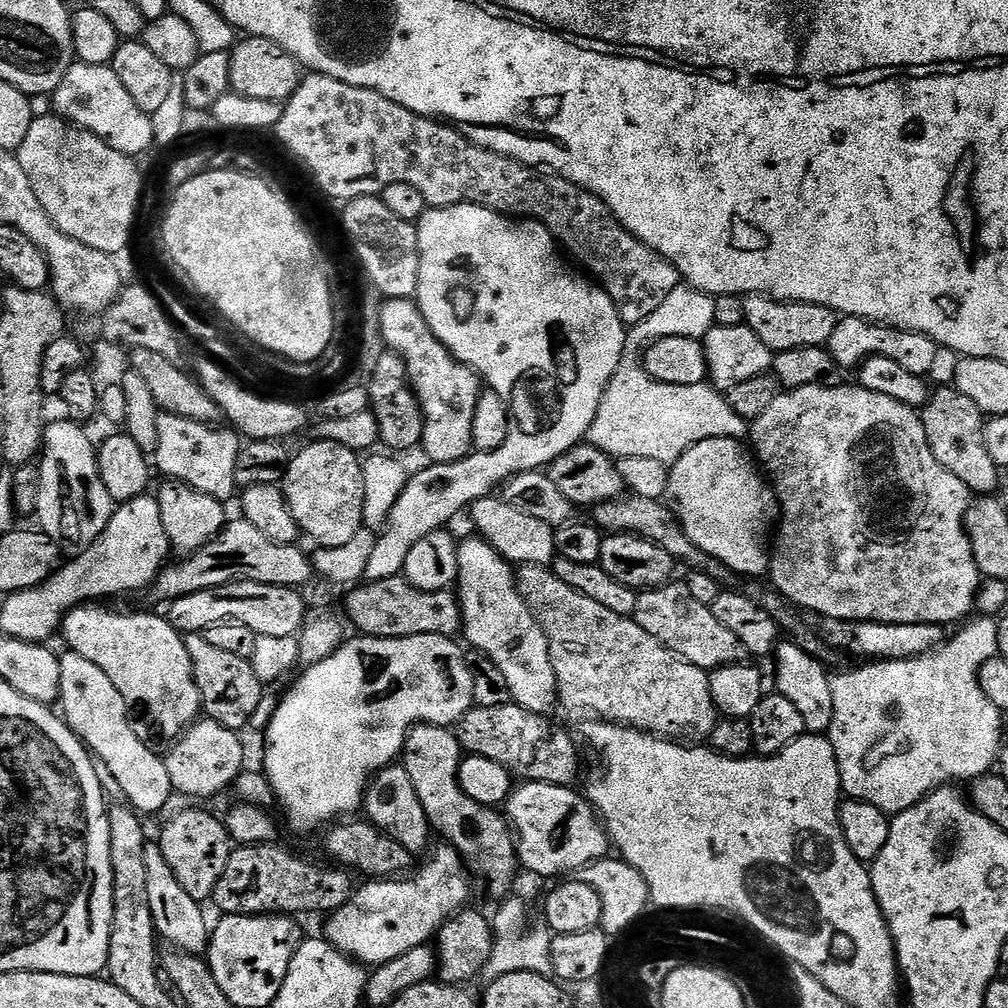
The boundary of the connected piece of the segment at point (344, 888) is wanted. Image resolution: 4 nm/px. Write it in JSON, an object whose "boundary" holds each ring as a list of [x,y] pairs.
{"boundary":[[[279,843],[233,847],[230,862],[226,862],[226,870],[222,870],[222,878],[218,878],[211,898],[217,913],[225,916],[287,914],[296,918],[299,912],[331,914],[346,906],[353,894],[354,883],[343,867],[323,868],[280,847]]]}

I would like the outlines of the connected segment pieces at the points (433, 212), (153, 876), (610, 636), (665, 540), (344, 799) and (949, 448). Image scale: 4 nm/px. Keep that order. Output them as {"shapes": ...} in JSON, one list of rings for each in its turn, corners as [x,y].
{"shapes":[[[[459,204],[449,208],[428,208],[418,221],[416,233],[420,243],[420,273],[418,274],[418,290],[414,299],[420,305],[420,312],[426,318],[430,330],[434,330],[438,342],[442,342],[442,346],[446,346],[448,353],[459,364],[471,368],[491,391],[498,393],[504,399],[508,407],[510,423],[506,434],[506,442],[502,442],[502,446],[498,446],[498,450],[490,450],[489,452],[473,451],[472,455],[453,464],[429,463],[428,468],[422,469],[421,472],[413,471],[409,475],[408,484],[402,490],[398,502],[394,502],[394,510],[390,510],[390,518],[387,524],[377,535],[374,551],[371,554],[369,564],[366,566],[365,577],[369,581],[400,576],[404,570],[406,554],[410,554],[414,542],[422,542],[422,538],[426,538],[426,534],[441,531],[445,526],[448,526],[448,523],[463,508],[464,511],[471,509],[475,500],[481,500],[493,495],[510,478],[514,478],[523,472],[547,469],[548,465],[554,462],[554,458],[566,454],[566,450],[570,450],[576,444],[581,443],[587,437],[590,426],[594,422],[594,414],[598,414],[602,394],[606,390],[614,370],[618,370],[620,359],[624,357],[624,345],[626,343],[626,325],[624,319],[618,314],[616,303],[609,298],[607,292],[600,287],[599,283],[593,282],[583,275],[580,275],[581,277],[575,276],[564,265],[565,257],[558,247],[557,240],[550,234],[550,230],[539,224],[537,220],[503,216],[500,212],[482,206]]],[[[156,842],[149,843],[146,850],[146,890],[150,894],[150,914],[154,914],[157,937],[177,952],[203,957],[208,950],[210,920],[208,924],[200,909],[203,908],[201,901],[190,898],[190,894],[182,890],[178,878],[174,878],[174,870],[170,870],[166,858],[162,858],[162,850]]],[[[521,567],[518,583],[524,600],[544,627],[561,709],[585,712],[588,716],[596,716],[592,718],[597,721],[622,724],[673,742],[704,742],[709,739],[718,721],[718,713],[705,669],[675,656],[665,644],[658,642],[658,638],[642,630],[633,617],[614,614],[614,610],[606,610],[606,606],[594,602],[594,598],[578,594],[578,590],[566,586],[566,582],[547,567]]],[[[625,494],[618,500],[610,502],[602,502],[595,505],[591,509],[591,519],[597,528],[608,534],[617,532],[631,532],[634,536],[640,536],[644,540],[654,542],[658,546],[662,546],[662,550],[666,550],[666,554],[670,554],[673,561],[689,564],[687,567],[692,570],[699,570],[710,574],[710,578],[719,580],[721,585],[728,586],[734,573],[731,568],[727,568],[721,560],[716,560],[712,556],[706,555],[697,544],[695,544],[689,536],[684,533],[684,527],[680,519],[674,514],[671,506],[664,500],[655,500],[654,498],[642,498]]],[[[418,634],[417,636],[403,636],[402,638],[382,638],[381,636],[361,635],[360,640],[345,639],[340,649],[330,658],[322,658],[322,662],[309,664],[303,669],[304,673],[292,684],[292,689],[285,696],[279,697],[279,704],[272,720],[266,729],[268,745],[264,748],[264,765],[262,771],[267,776],[272,795],[277,805],[284,807],[284,816],[288,824],[296,832],[312,832],[315,828],[323,829],[341,818],[351,817],[352,811],[359,809],[364,802],[364,793],[368,791],[368,784],[376,773],[395,764],[401,759],[404,743],[409,732],[418,724],[439,724],[441,726],[455,726],[460,719],[473,707],[472,687],[470,686],[470,670],[464,661],[465,649],[460,649],[457,642],[450,636],[438,634]]],[[[955,386],[940,388],[931,393],[928,403],[920,412],[920,420],[926,430],[926,438],[930,442],[930,450],[934,450],[934,458],[954,478],[962,478],[962,482],[973,494],[992,494],[1000,484],[1001,469],[997,468],[994,458],[990,458],[990,450],[986,450],[984,441],[984,425],[986,417],[981,408],[974,406],[966,394],[962,394]]]]}

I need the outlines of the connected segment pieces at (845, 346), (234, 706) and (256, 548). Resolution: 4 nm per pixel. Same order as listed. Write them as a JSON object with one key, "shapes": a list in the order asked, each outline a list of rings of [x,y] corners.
{"shapes":[[[[845,316],[840,319],[838,326],[834,326],[834,334],[830,334],[827,350],[845,370],[855,369],[869,360],[871,356],[885,356],[894,358],[898,366],[910,370],[910,374],[922,377],[929,375],[928,371],[936,364],[938,345],[931,338],[921,332],[904,332],[901,328],[890,328],[882,324],[873,324],[870,320],[863,320],[857,316]]],[[[202,634],[185,635],[184,645],[190,654],[192,673],[198,686],[200,707],[203,715],[214,722],[222,722],[222,726],[226,726],[227,728],[237,730],[247,729],[250,725],[252,715],[258,709],[258,704],[264,695],[266,695],[266,685],[258,678],[258,674],[254,674],[252,661],[246,658],[238,658],[235,654],[230,654],[223,650],[218,650],[214,646],[210,646],[210,642],[206,642],[206,638]]],[[[243,518],[225,523],[224,529],[215,536],[202,550],[192,556],[185,556],[161,568],[154,581],[156,596],[163,602],[171,602],[186,594],[198,590],[217,588],[223,584],[233,584],[239,580],[249,580],[259,584],[277,584],[283,588],[299,589],[308,579],[313,579],[314,569],[309,553],[304,553],[296,544],[270,542],[262,530],[250,526]]]]}

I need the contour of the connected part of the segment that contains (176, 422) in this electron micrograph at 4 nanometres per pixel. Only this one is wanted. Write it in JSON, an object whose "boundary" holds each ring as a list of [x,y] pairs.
{"boundary":[[[161,411],[158,418],[158,450],[154,453],[154,468],[168,480],[176,480],[194,490],[202,490],[202,494],[210,494],[215,500],[228,502],[228,499],[232,495],[235,497],[238,492],[234,466],[238,462],[241,447],[241,437],[231,427],[219,428]]]}

